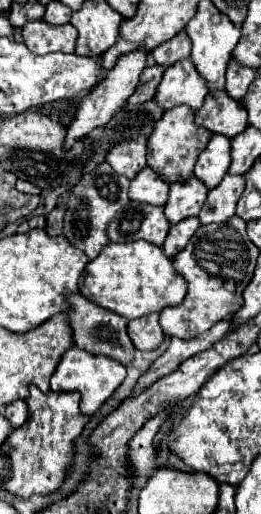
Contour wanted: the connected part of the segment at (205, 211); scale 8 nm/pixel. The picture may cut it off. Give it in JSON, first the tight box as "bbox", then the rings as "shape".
{"bbox":[198,174,244,224],"shape":[[[226,174],[224,180],[208,192],[208,198],[198,214],[200,224],[222,224],[236,214],[236,204],[244,192],[244,178]]]}

